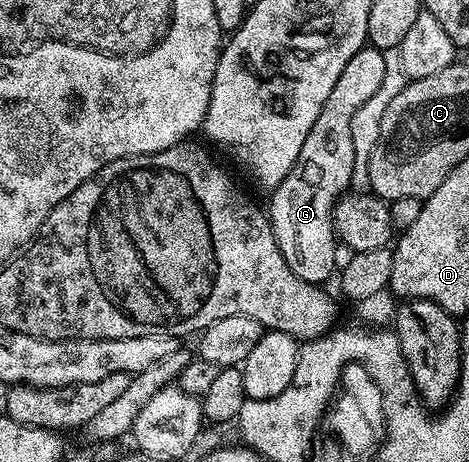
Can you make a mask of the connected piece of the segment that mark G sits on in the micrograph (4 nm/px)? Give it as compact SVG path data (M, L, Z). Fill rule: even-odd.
M366 47L360 49L351 59L347 59L347 67L343 67L343 75L331 87L331 95L327 103L323 103L323 111L319 111L319 119L311 123L311 131L307 131L307 140L299 151L299 159L295 159L295 167L287 171L287 175L272 190L273 198L267 204L269 222L273 224L273 234L279 243L279 251L283 251L283 259L287 259L287 267L299 275L299 279L314 283L325 283L329 276L334 276L339 241L333 232L333 209L342 197L346 196L349 184L355 178L355 147L351 140L351 115L367 98L375 93L382 82L385 70L384 54L380 49Z

